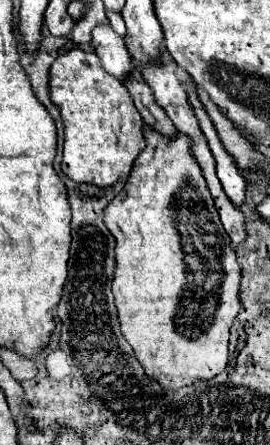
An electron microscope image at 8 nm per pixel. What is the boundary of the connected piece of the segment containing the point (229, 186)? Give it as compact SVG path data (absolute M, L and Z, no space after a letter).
M189 93L189 101L191 101L193 109L195 109L195 115L199 119L201 131L205 133L205 137L209 141L209 147L211 147L211 153L213 153L213 157L217 161L217 177L219 177L219 181L223 185L223 191L233 201L233 205L241 207L245 203L245 195L247 195L247 181L241 175L241 171L237 169L237 165L233 163L233 159L225 153L209 115L205 113L201 101L197 99L197 93Z

